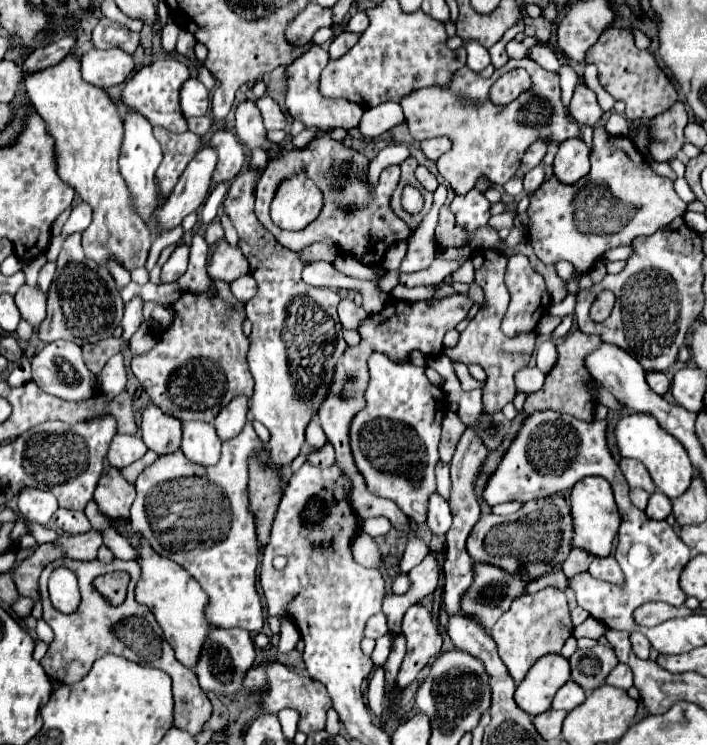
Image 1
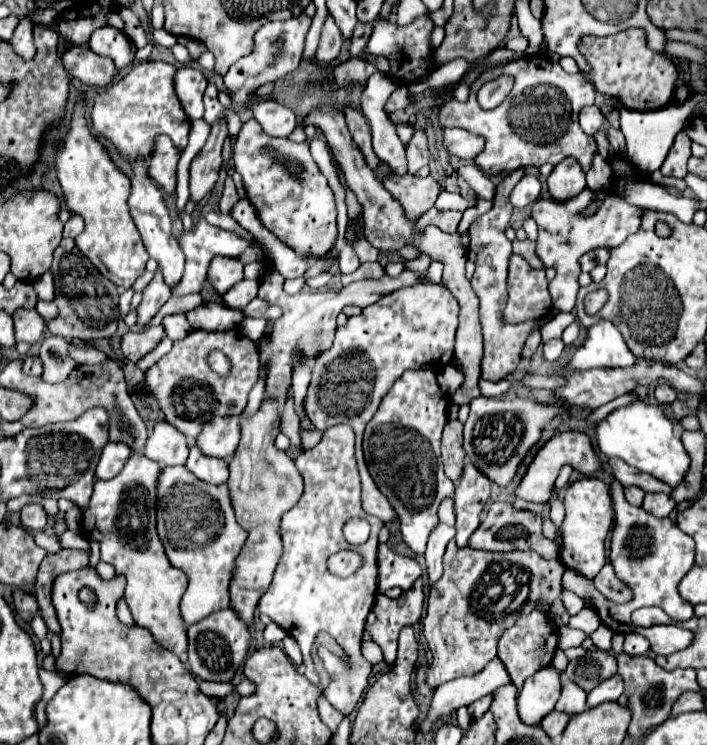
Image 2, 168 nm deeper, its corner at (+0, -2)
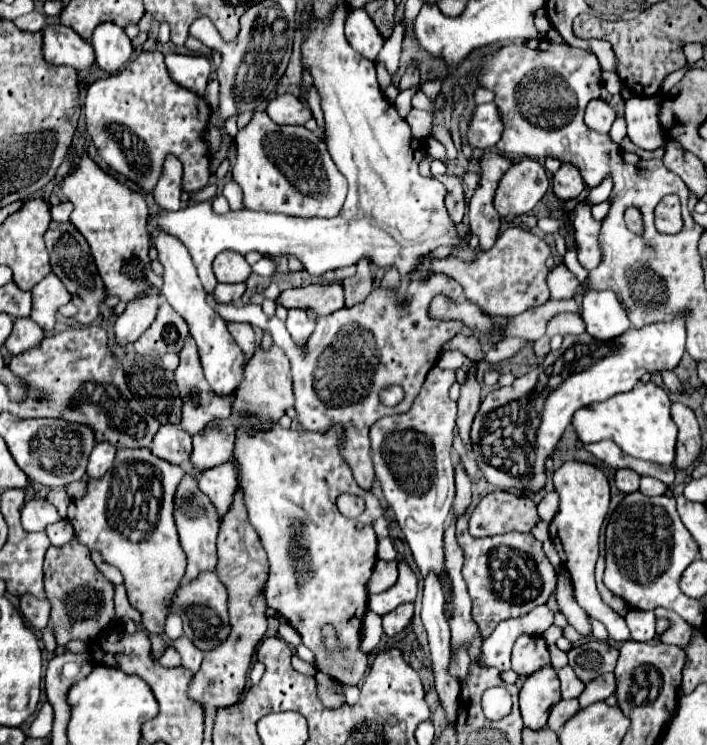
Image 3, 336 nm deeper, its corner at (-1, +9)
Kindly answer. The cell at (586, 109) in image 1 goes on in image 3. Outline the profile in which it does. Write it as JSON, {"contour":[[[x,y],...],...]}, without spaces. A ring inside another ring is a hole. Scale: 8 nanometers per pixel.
{"contour":[[[591,100],[591,104],[585,110],[585,124],[589,128],[607,134],[611,130],[613,120],[615,120],[615,112],[605,100]]]}

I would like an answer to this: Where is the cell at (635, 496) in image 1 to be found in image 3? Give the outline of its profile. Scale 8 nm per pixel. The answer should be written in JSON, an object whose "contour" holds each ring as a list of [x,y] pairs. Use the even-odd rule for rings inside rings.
{"contour":[[[623,468],[623,470],[617,470],[617,472],[615,472],[615,486],[617,486],[623,494],[637,492],[637,490],[639,490],[639,480],[641,480],[641,476],[639,476],[637,472],[633,472],[633,470]]]}

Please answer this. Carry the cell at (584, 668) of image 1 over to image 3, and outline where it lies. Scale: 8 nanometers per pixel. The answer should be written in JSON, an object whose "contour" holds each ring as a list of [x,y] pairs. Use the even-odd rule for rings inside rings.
{"contour":[[[585,642],[569,650],[569,666],[575,670],[581,682],[589,682],[595,676],[607,674],[615,670],[619,658],[619,650],[607,642]]]}

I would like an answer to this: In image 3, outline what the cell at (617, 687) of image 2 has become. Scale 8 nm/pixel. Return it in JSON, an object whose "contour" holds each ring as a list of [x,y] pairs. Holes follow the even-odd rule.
{"contour":[[[603,674],[597,676],[595,680],[591,680],[585,690],[579,696],[579,704],[581,708],[587,708],[595,702],[603,702],[607,696],[611,696],[615,692],[615,676],[613,674]]]}

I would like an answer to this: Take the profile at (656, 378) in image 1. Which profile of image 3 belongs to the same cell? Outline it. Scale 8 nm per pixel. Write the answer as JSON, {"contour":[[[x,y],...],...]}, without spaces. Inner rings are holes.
{"contour":[[[671,370],[663,372],[663,382],[665,382],[665,386],[667,386],[671,392],[675,392],[675,394],[683,394],[683,392],[685,392],[683,382],[681,382],[681,380],[671,372]]]}

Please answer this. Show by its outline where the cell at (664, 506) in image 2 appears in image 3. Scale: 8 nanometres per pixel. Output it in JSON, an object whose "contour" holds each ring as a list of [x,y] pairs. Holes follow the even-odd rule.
{"contour":[[[643,476],[641,478],[641,486],[639,486],[639,492],[643,492],[645,496],[661,496],[665,494],[667,486],[655,478],[649,478],[649,476]]]}

